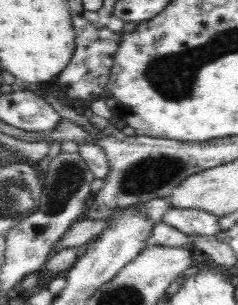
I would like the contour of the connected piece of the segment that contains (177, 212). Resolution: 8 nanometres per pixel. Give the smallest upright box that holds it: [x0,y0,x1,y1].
[161,207,222,237]

